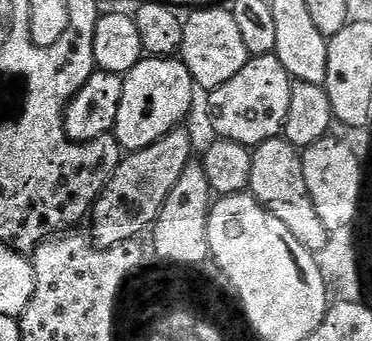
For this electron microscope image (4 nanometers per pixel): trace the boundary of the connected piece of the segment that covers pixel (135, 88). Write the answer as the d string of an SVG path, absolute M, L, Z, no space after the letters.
M146 56L130 73L124 74L123 99L119 103L115 136L122 150L151 147L182 124L193 105L195 86L185 62L173 57Z

